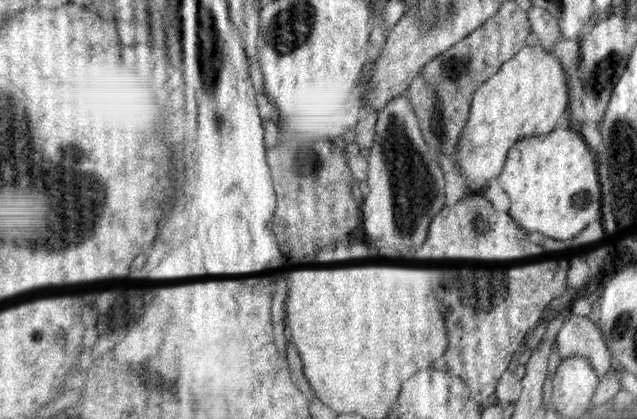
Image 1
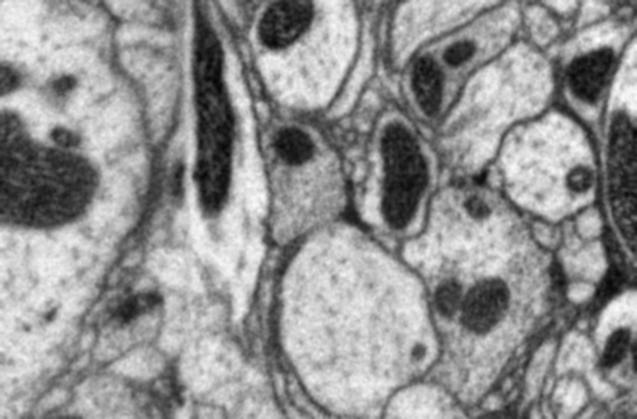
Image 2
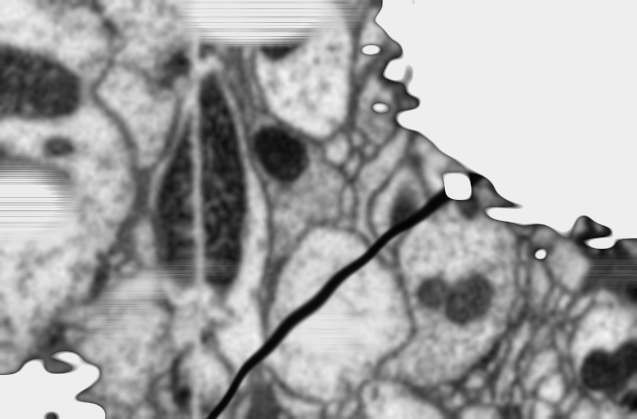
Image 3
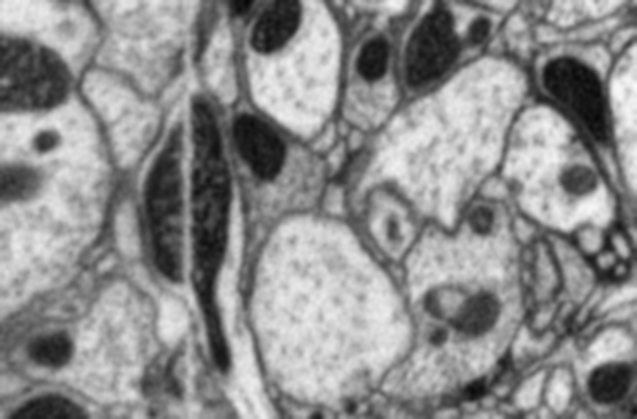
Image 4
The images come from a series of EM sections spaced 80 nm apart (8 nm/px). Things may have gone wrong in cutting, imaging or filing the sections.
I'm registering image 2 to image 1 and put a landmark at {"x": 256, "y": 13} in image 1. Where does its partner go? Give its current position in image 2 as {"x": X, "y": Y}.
{"x": 255, "y": 5}

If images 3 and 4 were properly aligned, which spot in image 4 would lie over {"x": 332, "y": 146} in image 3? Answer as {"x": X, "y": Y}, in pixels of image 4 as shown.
{"x": 320, "y": 135}

